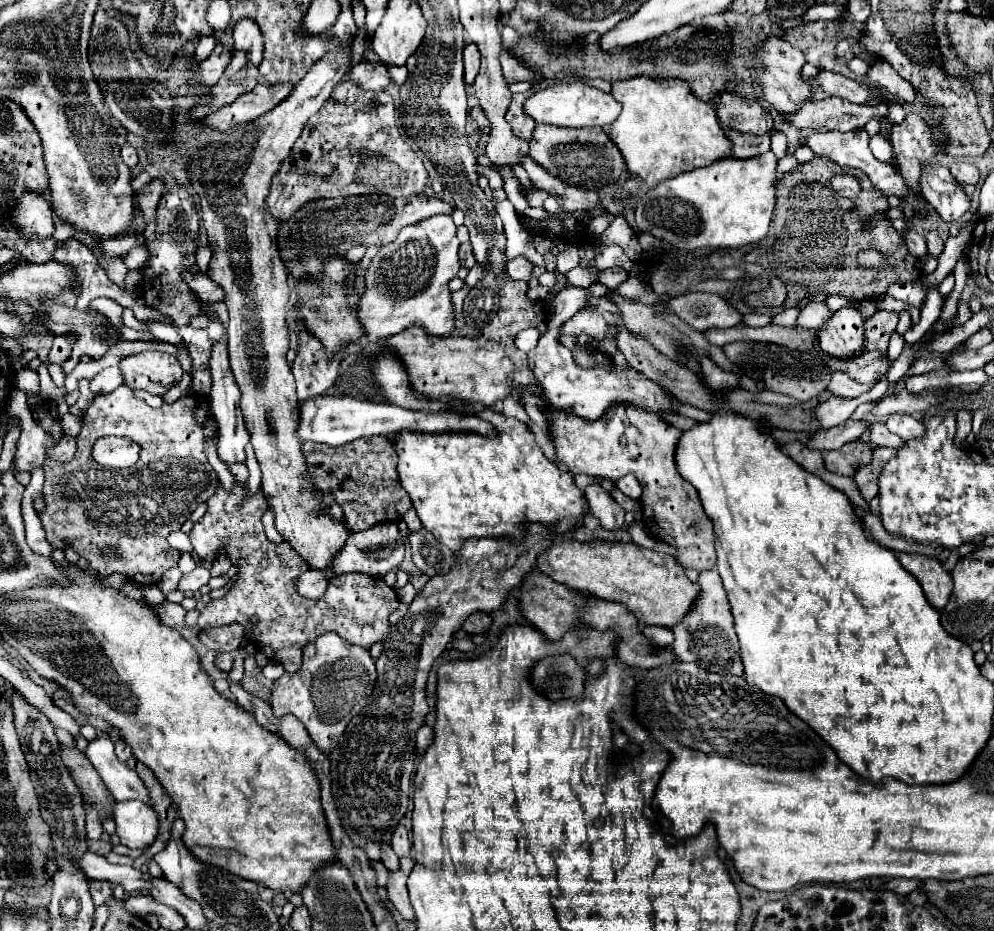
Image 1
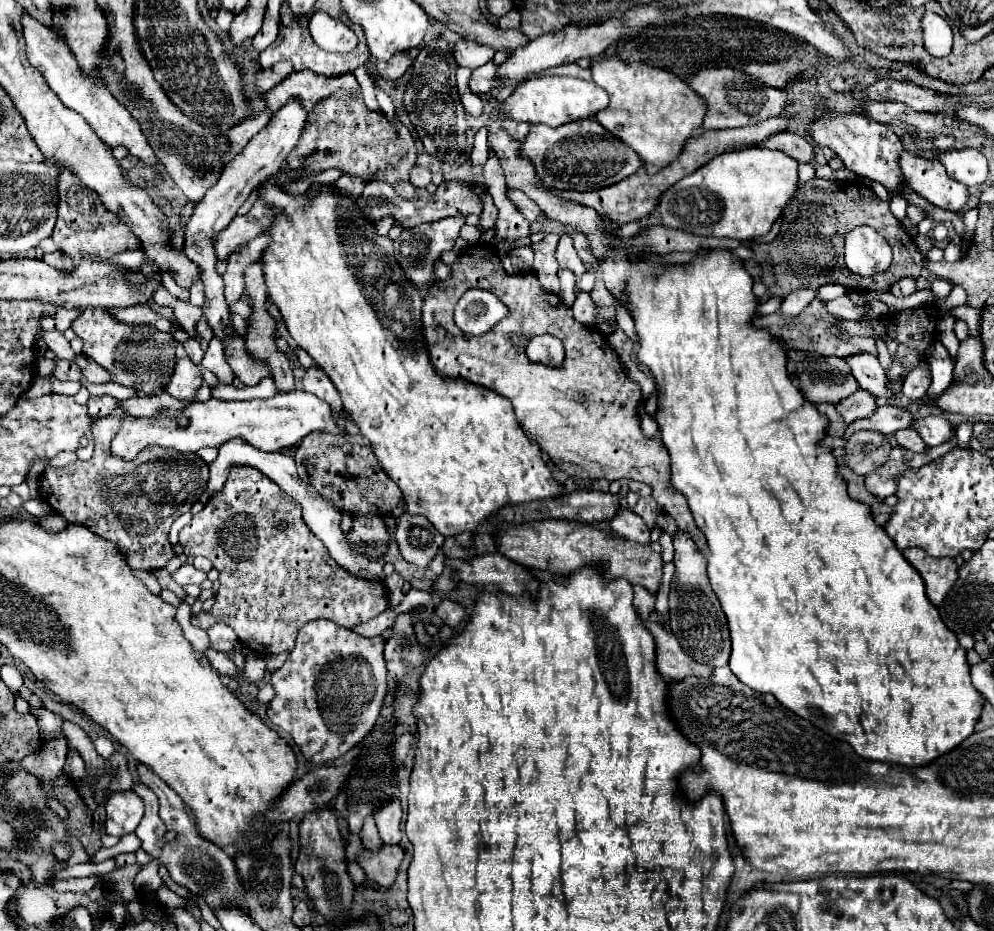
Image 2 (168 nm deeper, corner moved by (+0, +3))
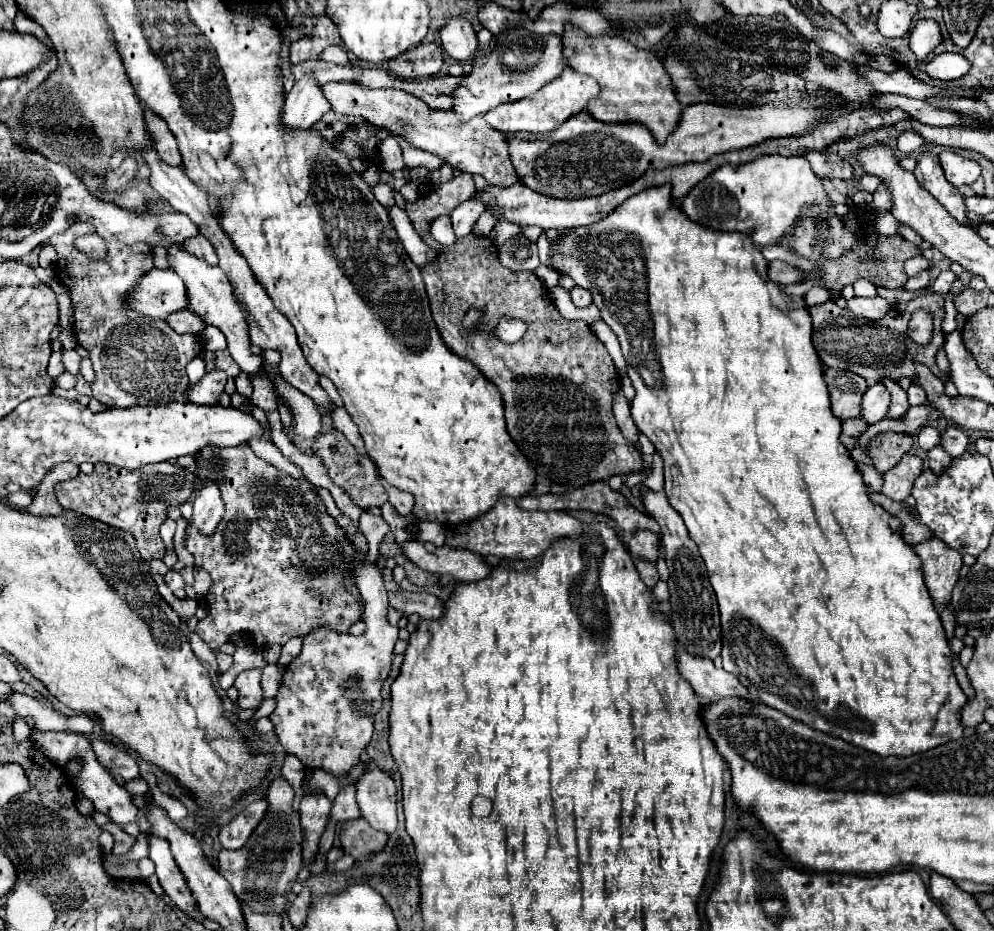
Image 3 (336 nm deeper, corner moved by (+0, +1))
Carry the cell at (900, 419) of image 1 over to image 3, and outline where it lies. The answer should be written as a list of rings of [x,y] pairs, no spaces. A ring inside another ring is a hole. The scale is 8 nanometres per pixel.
[[[954,425],[948,427],[948,429],[940,435],[940,447],[942,447],[946,453],[950,453],[950,457],[960,457],[960,455],[966,451],[968,443],[970,443],[968,435],[966,435],[960,427],[954,427]]]

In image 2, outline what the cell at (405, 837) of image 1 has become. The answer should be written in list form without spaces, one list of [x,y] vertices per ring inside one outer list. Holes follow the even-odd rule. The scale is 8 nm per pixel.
[[[392,797],[392,801],[388,801],[388,805],[384,805],[384,809],[376,809],[374,819],[376,819],[380,839],[384,843],[392,843],[392,845],[400,843],[402,809],[400,809],[400,801],[396,797]]]

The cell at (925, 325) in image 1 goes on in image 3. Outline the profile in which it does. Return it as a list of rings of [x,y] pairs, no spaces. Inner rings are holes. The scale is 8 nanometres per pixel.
[[[912,383],[906,393],[908,393],[908,403],[910,403],[910,405],[924,405],[924,403],[926,403],[926,393],[924,393],[924,389],[918,387],[916,383]]]

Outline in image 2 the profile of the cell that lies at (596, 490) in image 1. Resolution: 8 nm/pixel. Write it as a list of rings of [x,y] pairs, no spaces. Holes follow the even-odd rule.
[[[628,507],[626,509],[620,509],[618,515],[610,521],[612,529],[630,539],[630,541],[636,541],[636,543],[650,543],[650,529],[648,525],[644,523],[642,517],[638,517],[636,513],[632,513]]]

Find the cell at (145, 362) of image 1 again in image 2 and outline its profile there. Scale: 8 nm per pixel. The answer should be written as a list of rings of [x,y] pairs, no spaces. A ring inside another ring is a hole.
[[[188,357],[178,359],[176,371],[170,379],[170,385],[166,387],[166,393],[170,393],[176,399],[182,401],[192,401],[202,387],[202,373],[196,363],[192,363]]]

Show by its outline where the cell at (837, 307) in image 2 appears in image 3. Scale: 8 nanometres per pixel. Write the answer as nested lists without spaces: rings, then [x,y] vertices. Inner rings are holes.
[[[854,297],[854,299],[848,301],[848,309],[852,309],[854,315],[858,315],[858,317],[878,321],[888,313],[890,305],[888,305],[888,301],[884,297],[874,297],[874,299]]]

